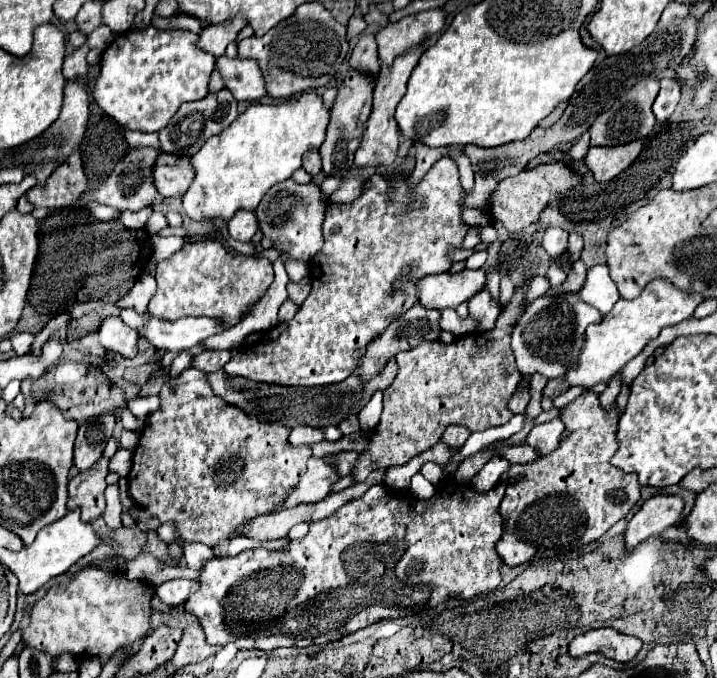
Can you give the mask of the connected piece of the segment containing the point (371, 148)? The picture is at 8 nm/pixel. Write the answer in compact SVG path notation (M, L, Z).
M419 43L415 45L415 49L409 49L407 53L403 53L403 57L395 57L391 69L381 69L379 79L377 79L377 87L375 87L375 101L373 101L373 113L367 121L367 131L363 135L363 141L355 153L355 167L363 169L363 167L381 167L381 165L393 165L395 157L397 157L397 147L399 147L399 129L397 123L393 119L397 101L405 95L407 89L407 81L411 71L417 67L419 57L423 55L425 45Z

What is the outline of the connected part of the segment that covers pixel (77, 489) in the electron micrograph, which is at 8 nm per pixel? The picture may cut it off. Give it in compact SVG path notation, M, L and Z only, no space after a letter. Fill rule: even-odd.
M102 456L91 469L77 473L69 479L69 501L67 509L81 509L81 519L85 523L95 521L105 511L103 491L107 487L105 477L109 473L109 459Z

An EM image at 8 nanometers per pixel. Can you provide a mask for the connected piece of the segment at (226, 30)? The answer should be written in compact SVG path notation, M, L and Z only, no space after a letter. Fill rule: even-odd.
M233 17L231 21L223 21L219 25L207 25L203 31L201 31L201 39L199 39L199 45L215 55L215 57L221 57L227 49L227 45L231 41L237 39L237 35L241 33L243 29L243 17Z

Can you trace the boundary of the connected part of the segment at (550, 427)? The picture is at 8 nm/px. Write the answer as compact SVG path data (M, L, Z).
M559 417L551 419L547 423L539 423L531 429L527 445L531 445L535 451L539 451L539 455L547 455L559 447L559 437L561 437L563 429L565 429L565 425Z

